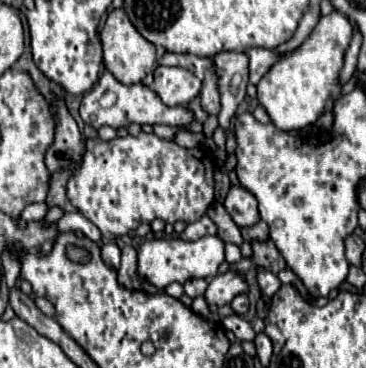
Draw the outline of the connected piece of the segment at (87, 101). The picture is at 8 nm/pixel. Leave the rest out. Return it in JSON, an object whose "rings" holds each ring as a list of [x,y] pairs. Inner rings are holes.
{"rings":[[[104,71],[100,81],[90,91],[84,93],[84,99],[82,99],[82,105],[80,105],[80,117],[84,119],[84,123],[92,125],[94,129],[98,129],[102,125],[110,125],[112,129],[118,129],[118,127],[128,127],[130,123],[138,123],[138,125],[146,125],[146,123],[148,125],[156,125],[156,123],[162,123],[162,125],[172,125],[172,127],[188,127],[194,121],[194,113],[188,107],[184,107],[184,105],[168,107],[146,85],[142,85],[142,83],[122,85],[122,83],[118,83],[114,79],[114,75],[110,75],[110,71]],[[106,91],[116,93],[116,103],[112,107],[108,107],[108,109],[100,107],[100,97]]]}

